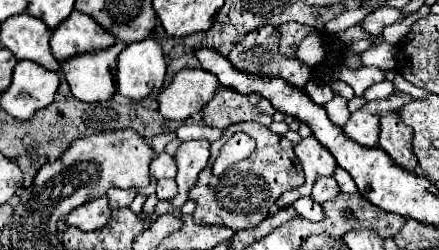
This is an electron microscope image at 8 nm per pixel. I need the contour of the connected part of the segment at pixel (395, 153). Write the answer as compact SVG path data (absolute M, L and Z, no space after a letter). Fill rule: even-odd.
M383 112L381 114L381 136L379 146L387 150L387 154L401 166L411 172L417 168L417 156L411 148L413 132L407 124L401 122L397 112Z

